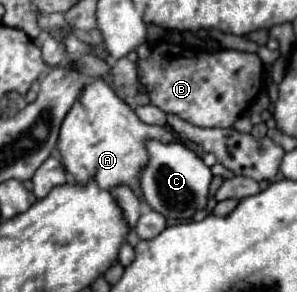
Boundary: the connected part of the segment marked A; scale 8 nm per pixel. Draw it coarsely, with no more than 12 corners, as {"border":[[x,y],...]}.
{"border":[[102,78],[66,114],[66,172],[142,200],[148,140],[180,142],[144,124]]}

